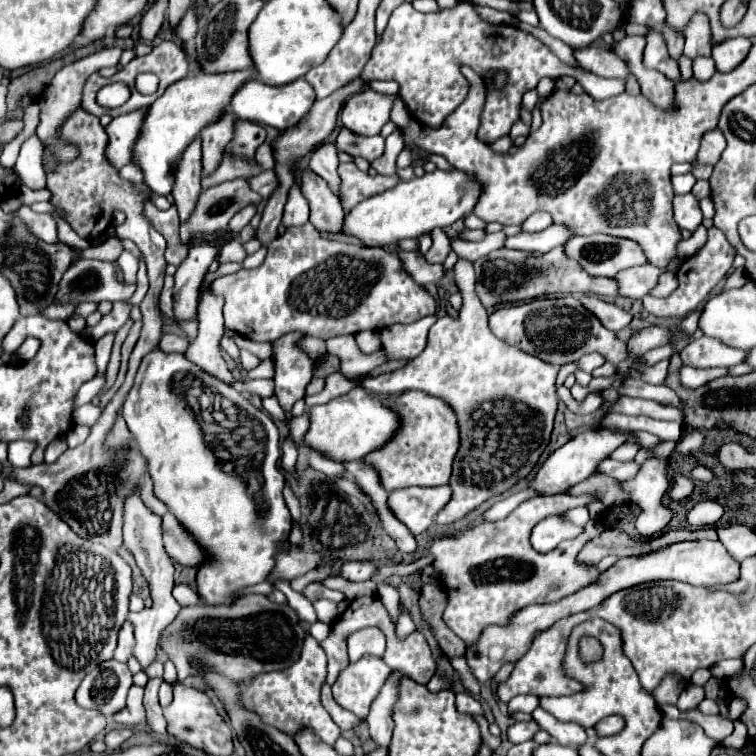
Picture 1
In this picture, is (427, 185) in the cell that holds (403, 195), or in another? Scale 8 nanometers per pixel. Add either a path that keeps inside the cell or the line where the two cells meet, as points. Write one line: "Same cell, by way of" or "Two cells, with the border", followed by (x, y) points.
Same cell, by way of (406, 198)

